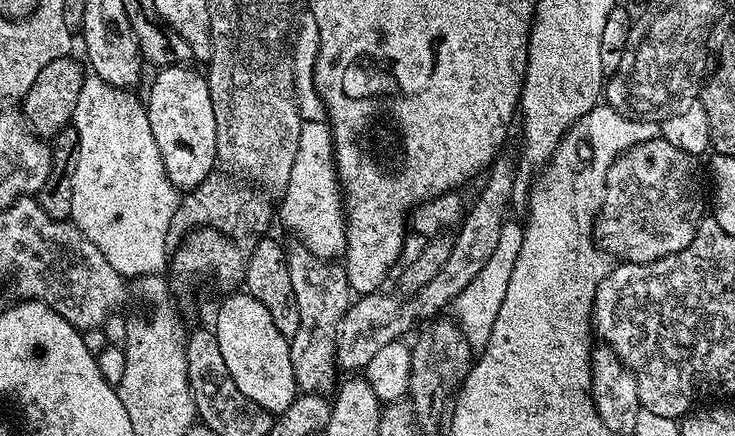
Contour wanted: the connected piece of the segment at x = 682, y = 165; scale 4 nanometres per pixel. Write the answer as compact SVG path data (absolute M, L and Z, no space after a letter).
M663 138L635 144L620 153L606 174L604 201L600 203L594 225L596 243L609 256L623 258L629 264L649 264L690 246L704 216L704 184L700 181L699 163L697 157L672 146Z

